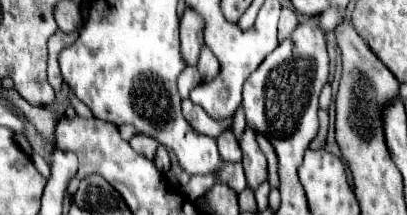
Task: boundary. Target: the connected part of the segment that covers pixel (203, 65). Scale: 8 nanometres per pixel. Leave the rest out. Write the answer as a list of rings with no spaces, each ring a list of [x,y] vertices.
[[[205,44],[201,49],[197,68],[203,82],[211,81],[219,72],[220,64],[215,55]]]

